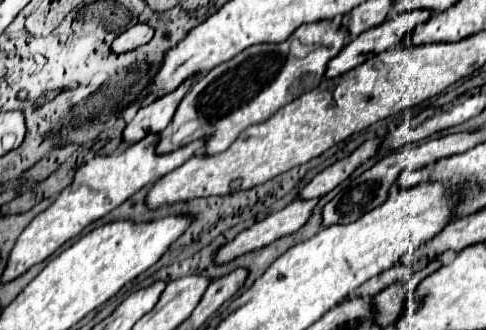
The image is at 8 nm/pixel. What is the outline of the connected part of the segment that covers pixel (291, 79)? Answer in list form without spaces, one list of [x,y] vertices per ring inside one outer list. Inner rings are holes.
[[[319,21],[319,23],[301,25],[283,43],[263,43],[241,51],[231,61],[213,67],[211,73],[203,75],[199,81],[191,85],[191,89],[185,93],[183,101],[179,103],[173,115],[171,131],[177,133],[179,127],[187,121],[199,121],[199,127],[193,133],[193,141],[201,137],[205,139],[205,155],[215,155],[225,151],[239,137],[243,129],[247,129],[253,123],[261,123],[269,119],[283,105],[315,89],[325,75],[327,63],[343,49],[345,39],[347,39],[347,31],[341,25],[337,23],[333,25],[333,21]],[[293,39],[301,41],[303,45],[319,43],[321,47],[299,61],[289,59],[287,53]]]

